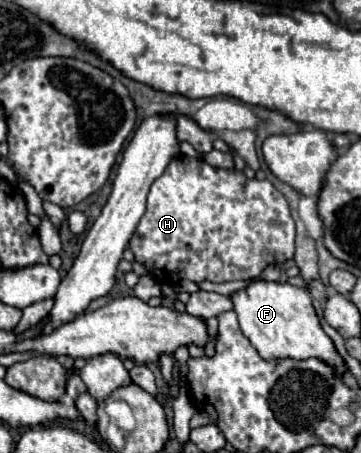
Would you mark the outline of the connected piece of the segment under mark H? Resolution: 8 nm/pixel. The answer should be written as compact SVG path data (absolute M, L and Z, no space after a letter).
M177 156L151 184L147 212L137 226L129 248L133 250L135 260L163 284L175 284L179 280L253 280L265 266L283 264L293 258L295 222L287 200L269 180L249 180L239 170L221 170L209 166L203 158Z

